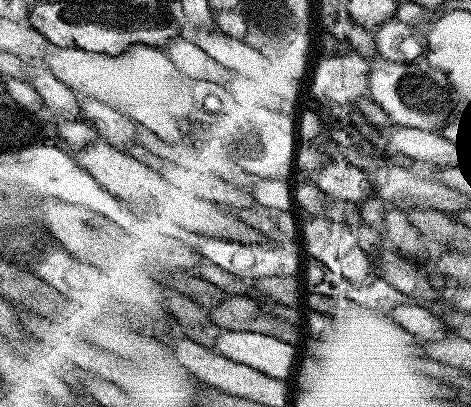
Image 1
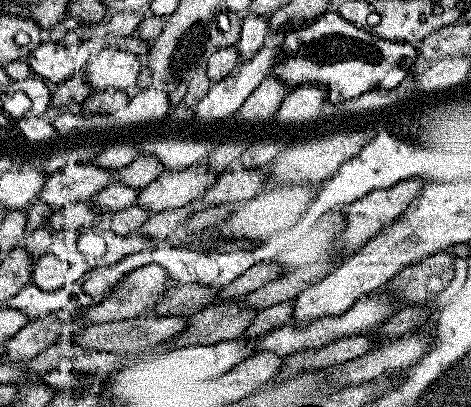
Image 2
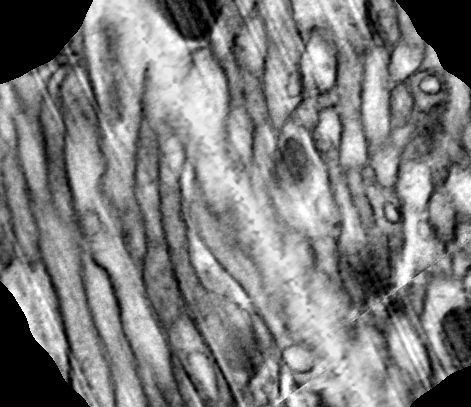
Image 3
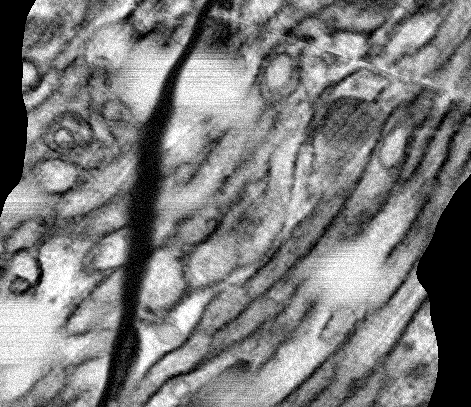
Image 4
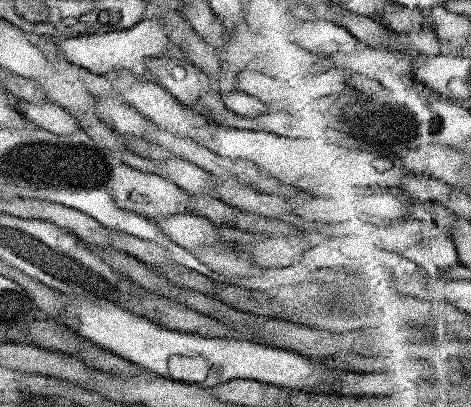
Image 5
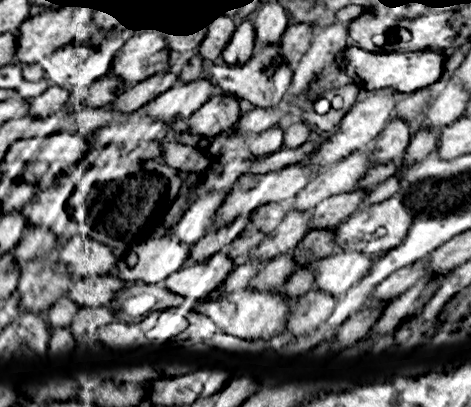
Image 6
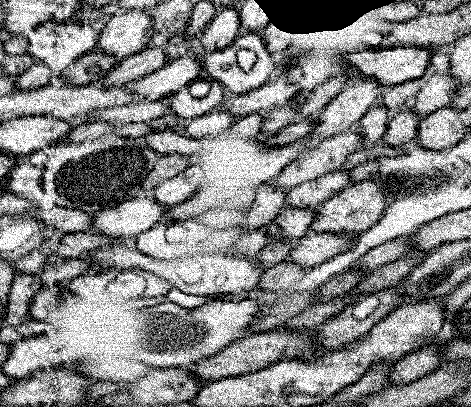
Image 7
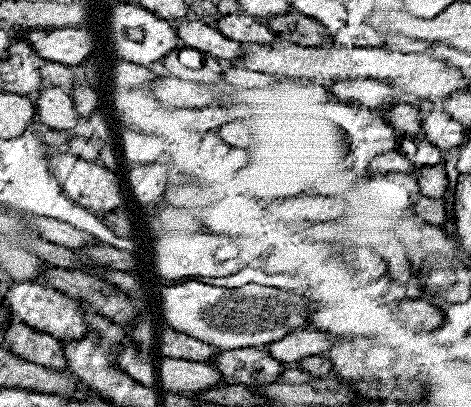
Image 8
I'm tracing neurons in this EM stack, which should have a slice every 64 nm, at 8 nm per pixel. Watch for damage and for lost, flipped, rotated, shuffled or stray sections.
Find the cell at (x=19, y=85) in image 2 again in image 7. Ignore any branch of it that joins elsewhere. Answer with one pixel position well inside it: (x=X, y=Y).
(x=35, y=76)

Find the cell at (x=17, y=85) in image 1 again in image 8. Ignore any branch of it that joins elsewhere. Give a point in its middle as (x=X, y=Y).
(x=8, y=116)

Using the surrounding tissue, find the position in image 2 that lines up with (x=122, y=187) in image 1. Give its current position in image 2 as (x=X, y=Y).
(x=313, y=170)

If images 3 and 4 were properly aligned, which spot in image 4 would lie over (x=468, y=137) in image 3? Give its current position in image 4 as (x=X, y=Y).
(x=80, y=75)

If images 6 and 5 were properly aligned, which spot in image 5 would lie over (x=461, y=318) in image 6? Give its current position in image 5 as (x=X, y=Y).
(x=65, y=279)

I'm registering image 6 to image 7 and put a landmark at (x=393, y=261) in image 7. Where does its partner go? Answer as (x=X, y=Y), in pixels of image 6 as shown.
(x=429, y=278)

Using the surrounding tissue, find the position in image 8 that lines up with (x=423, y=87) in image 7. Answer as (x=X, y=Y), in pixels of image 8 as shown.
(x=43, y=74)

